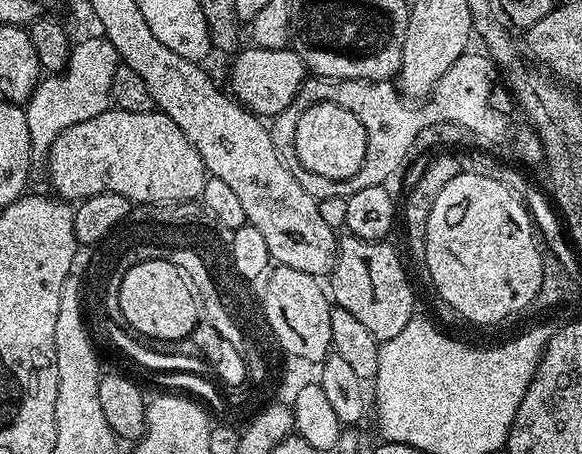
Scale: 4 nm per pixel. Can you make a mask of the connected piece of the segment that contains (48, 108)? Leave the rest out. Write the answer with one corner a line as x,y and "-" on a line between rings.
102,35
87,37
84,41
74,42
71,58
67,61
67,68
58,75
47,75
40,80
33,91
33,95
25,102
25,112
29,123
29,139
31,140
31,155
35,159
46,158
48,151
53,147
57,135
85,119
93,119
93,115
101,115
106,109
112,108
111,84
113,71
121,64
113,43
109,43

